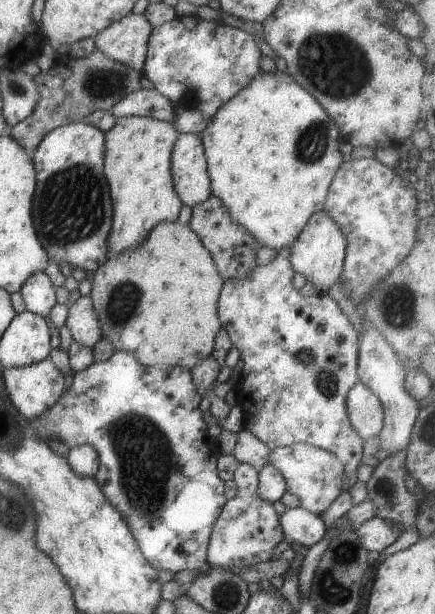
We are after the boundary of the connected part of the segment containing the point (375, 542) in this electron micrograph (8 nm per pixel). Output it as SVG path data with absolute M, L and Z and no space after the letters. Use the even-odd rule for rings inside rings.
M375 516L361 523L361 525L355 529L355 533L357 533L359 543L363 545L363 549L365 549L367 553L370 551L380 553L401 534L397 525L393 525L393 523L389 523L389 521L383 521L383 519Z

